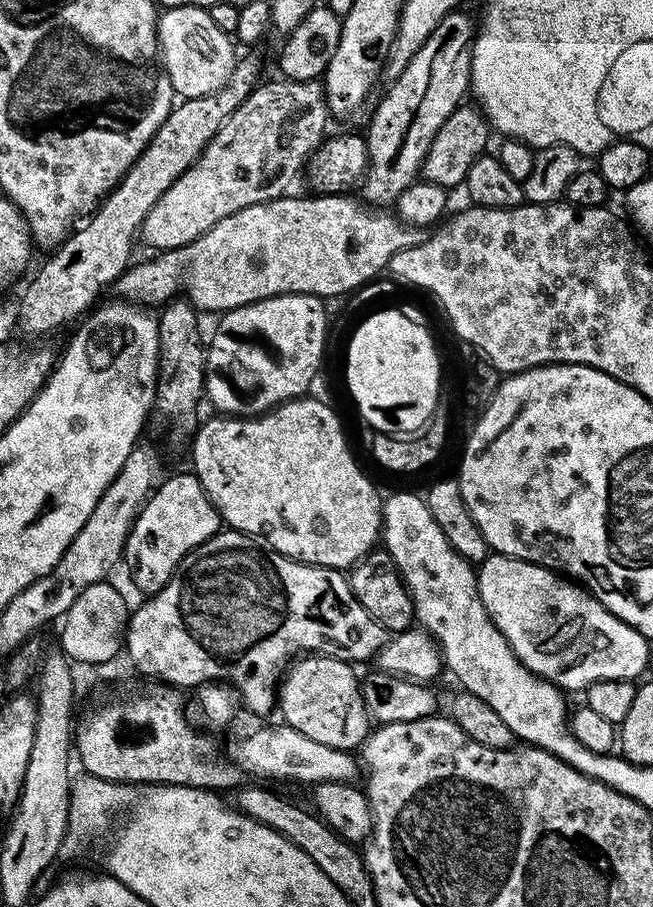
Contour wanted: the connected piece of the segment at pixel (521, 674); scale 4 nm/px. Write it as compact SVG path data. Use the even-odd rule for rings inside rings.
M396 492L389 500L383 501L382 544L388 547L388 552L392 555L393 562L396 563L395 571L407 589L411 607L413 609L416 607L415 623L428 632L439 645L443 655L443 665L461 683L459 685L465 691L486 702L498 714L502 722L505 722L515 739L519 741L522 739L523 743L531 747L541 748L566 762L576 772L592 780L600 780L620 793L626 793L627 789L622 780L611 774L611 761L600 762L601 757L597 753L586 750L572 735L568 721L568 709L566 710L561 689L551 681L534 675L513 654L506 638L496 629L495 622L490 619L484 603L481 602L477 569L454 550L446 534L439 528L438 522L431 516L423 495L415 496L412 492Z

